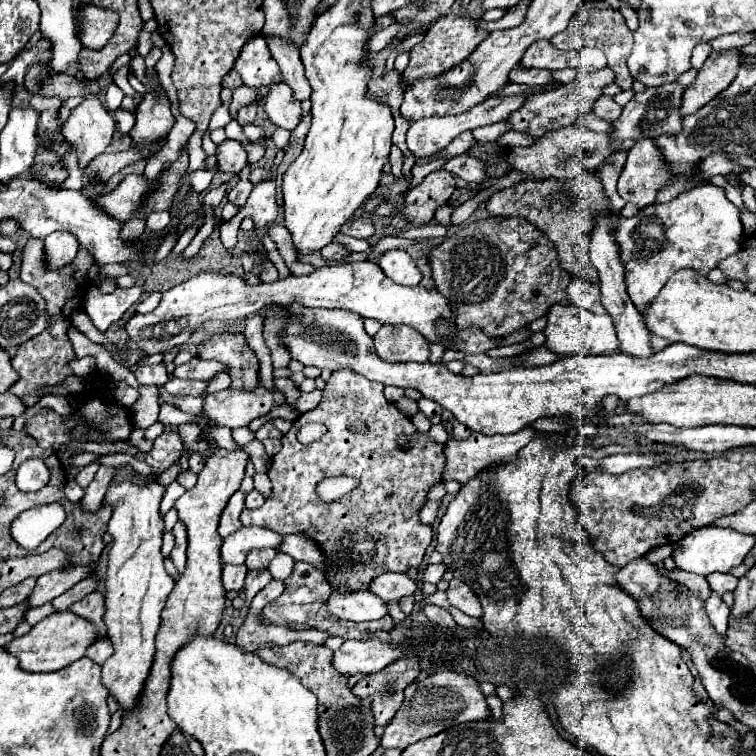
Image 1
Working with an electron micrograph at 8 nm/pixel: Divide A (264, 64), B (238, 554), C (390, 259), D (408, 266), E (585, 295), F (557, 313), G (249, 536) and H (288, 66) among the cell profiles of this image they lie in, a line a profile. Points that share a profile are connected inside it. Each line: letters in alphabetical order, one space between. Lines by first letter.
A
B G
C D
E
F
H

